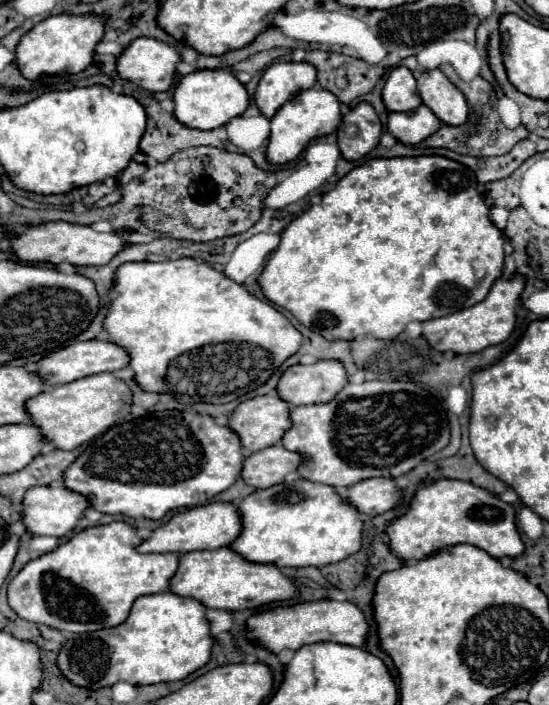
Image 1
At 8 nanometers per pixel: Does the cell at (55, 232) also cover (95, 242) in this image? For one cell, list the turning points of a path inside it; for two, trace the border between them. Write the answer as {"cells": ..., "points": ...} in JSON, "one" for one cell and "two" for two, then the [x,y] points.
{"cells":"one","points":[[75,240]]}

